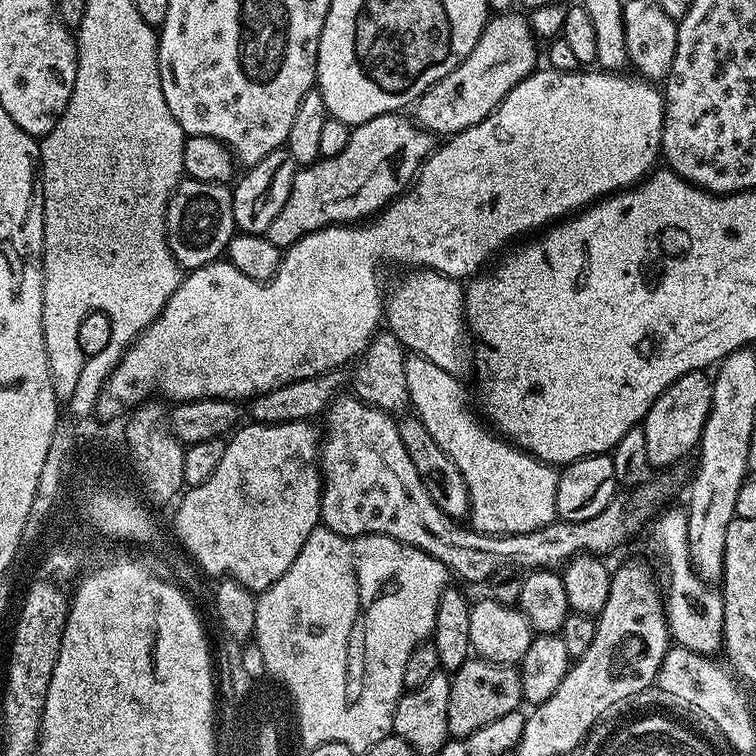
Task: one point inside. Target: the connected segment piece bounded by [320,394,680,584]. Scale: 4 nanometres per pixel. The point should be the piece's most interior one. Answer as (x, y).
(369, 487)

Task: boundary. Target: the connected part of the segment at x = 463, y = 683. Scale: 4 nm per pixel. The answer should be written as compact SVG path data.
M470 658L457 672L451 673L450 679L450 710L446 710L446 718L448 735L452 738L469 736L474 730L482 730L482 726L490 726L502 714L517 711L524 700L519 671L511 664Z

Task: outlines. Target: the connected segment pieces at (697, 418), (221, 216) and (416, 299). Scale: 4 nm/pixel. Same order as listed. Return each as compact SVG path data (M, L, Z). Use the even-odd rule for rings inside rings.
M707 371L682 374L650 406L644 415L642 427L646 434L646 451L653 469L660 470L675 460L680 460L688 451L695 449L706 426L706 418L712 405L712 380Z
M181 179L168 203L166 230L168 245L181 269L203 268L221 259L228 243L238 232L234 222L232 188L228 184Z
M412 270L409 276L389 291L384 305L384 317L387 331L393 332L409 353L434 362L434 366L442 366L446 374L464 378L468 371L473 371L474 360L471 355L464 353L464 336L466 337L466 321L464 319L464 290L465 285L459 279L444 276L441 272L431 270Z

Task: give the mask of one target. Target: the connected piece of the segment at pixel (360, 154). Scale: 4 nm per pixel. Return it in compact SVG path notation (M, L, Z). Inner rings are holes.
M387 112L378 118L370 118L370 122L362 122L352 128L350 134L350 142L346 142L346 150L342 150L342 154L334 154L333 156L326 156L316 161L314 164L305 164L299 169L294 178L294 186L290 190L290 198L286 198L286 206L282 206L282 210L278 210L278 218L274 218L274 222L270 222L266 237L269 242L276 244L281 250L287 250L291 244L298 242L306 234L317 232L319 228L326 228L334 224L355 224L357 222L367 221L369 218L376 215L377 212L384 211L393 200L402 192L408 191L410 185L415 181L417 172L420 171L424 161L432 155L434 151L433 133L426 131L416 123L415 119L404 117L400 112Z

